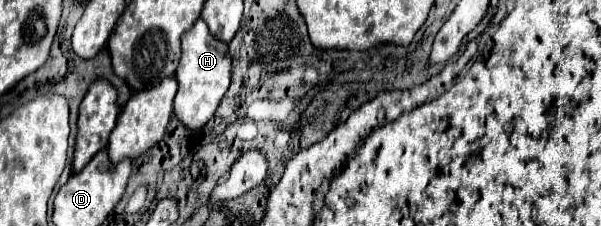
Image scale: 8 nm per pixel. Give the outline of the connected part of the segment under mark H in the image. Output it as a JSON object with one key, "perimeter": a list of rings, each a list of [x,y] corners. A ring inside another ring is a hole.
{"perimeter":[[[199,19],[181,39],[183,43],[183,55],[175,73],[175,79],[179,83],[179,91],[175,95],[175,115],[177,119],[191,131],[199,131],[207,125],[207,121],[215,115],[215,109],[219,107],[223,95],[229,89],[231,81],[231,57],[227,43],[215,39],[207,23]]]}

